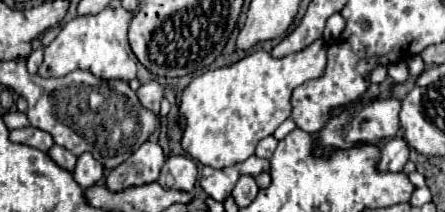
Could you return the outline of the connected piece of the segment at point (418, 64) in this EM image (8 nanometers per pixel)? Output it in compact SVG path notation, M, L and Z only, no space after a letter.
M412 56L408 68L410 68L410 78L408 78L408 82L406 82L406 90L408 90L408 88L414 88L418 76L422 74L422 70L424 70L424 62L422 62L422 58L420 58L420 56Z

